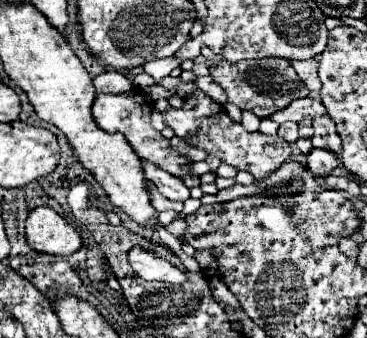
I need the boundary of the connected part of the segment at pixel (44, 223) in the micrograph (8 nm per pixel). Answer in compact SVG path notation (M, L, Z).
M50 206L34 208L26 218L26 240L42 254L54 254L68 258L80 246L80 234Z

